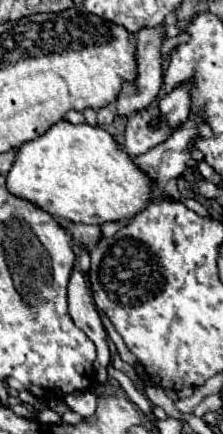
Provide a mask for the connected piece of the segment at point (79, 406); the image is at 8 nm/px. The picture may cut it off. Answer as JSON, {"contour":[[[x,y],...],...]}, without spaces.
{"contour":[[[79,390],[79,392],[71,392],[65,398],[65,404],[73,412],[77,412],[77,414],[81,414],[85,418],[85,416],[93,416],[93,412],[95,412],[95,400],[97,400],[97,396],[93,392]]]}

